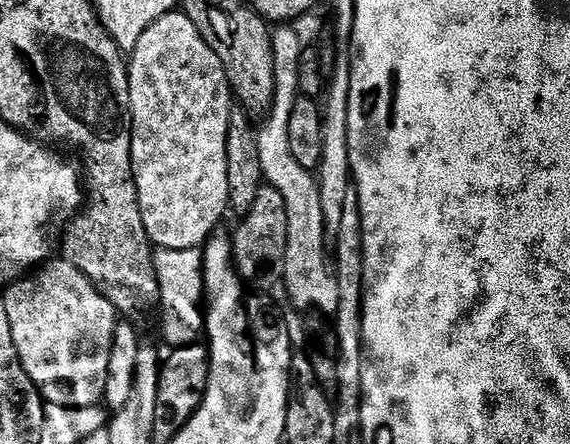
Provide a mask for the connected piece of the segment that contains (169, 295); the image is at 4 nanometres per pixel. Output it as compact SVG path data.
M157 249L154 269L158 279L158 298L162 312L162 340L167 349L199 343L204 332L204 289L202 286L202 252L192 250Z

